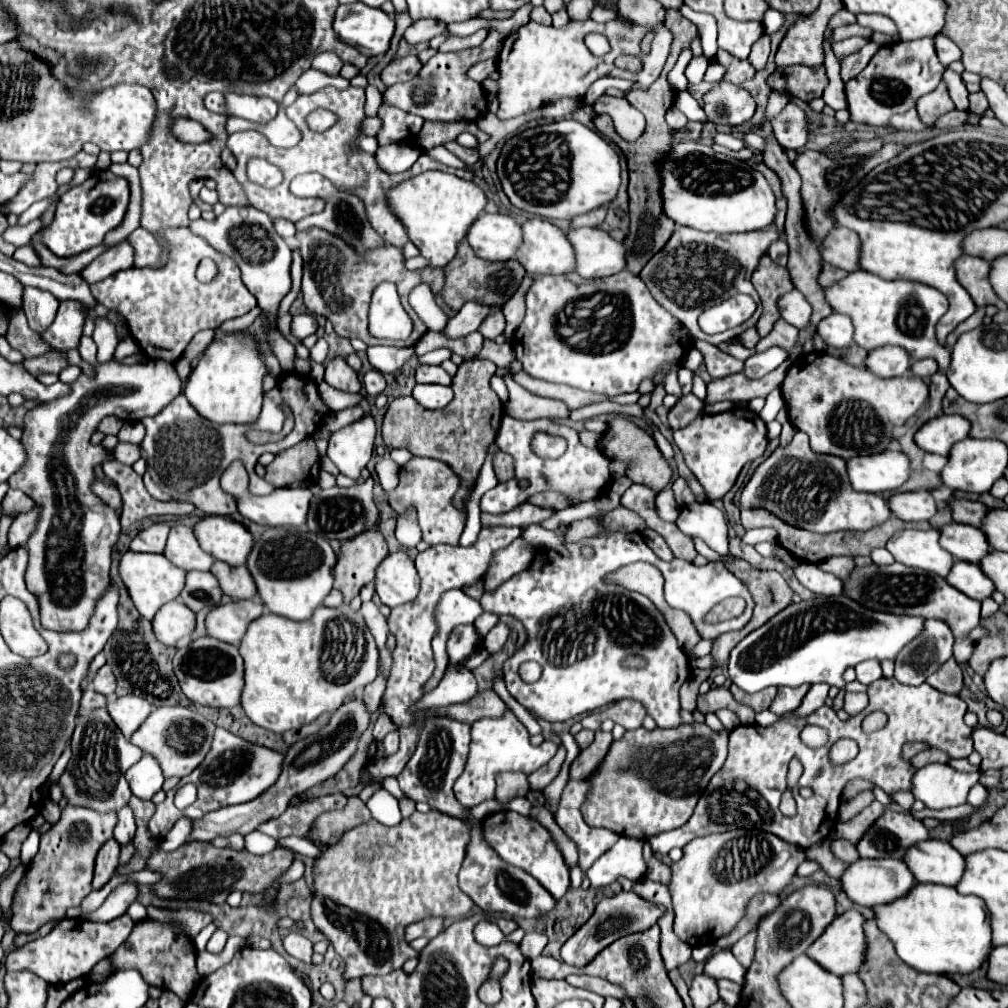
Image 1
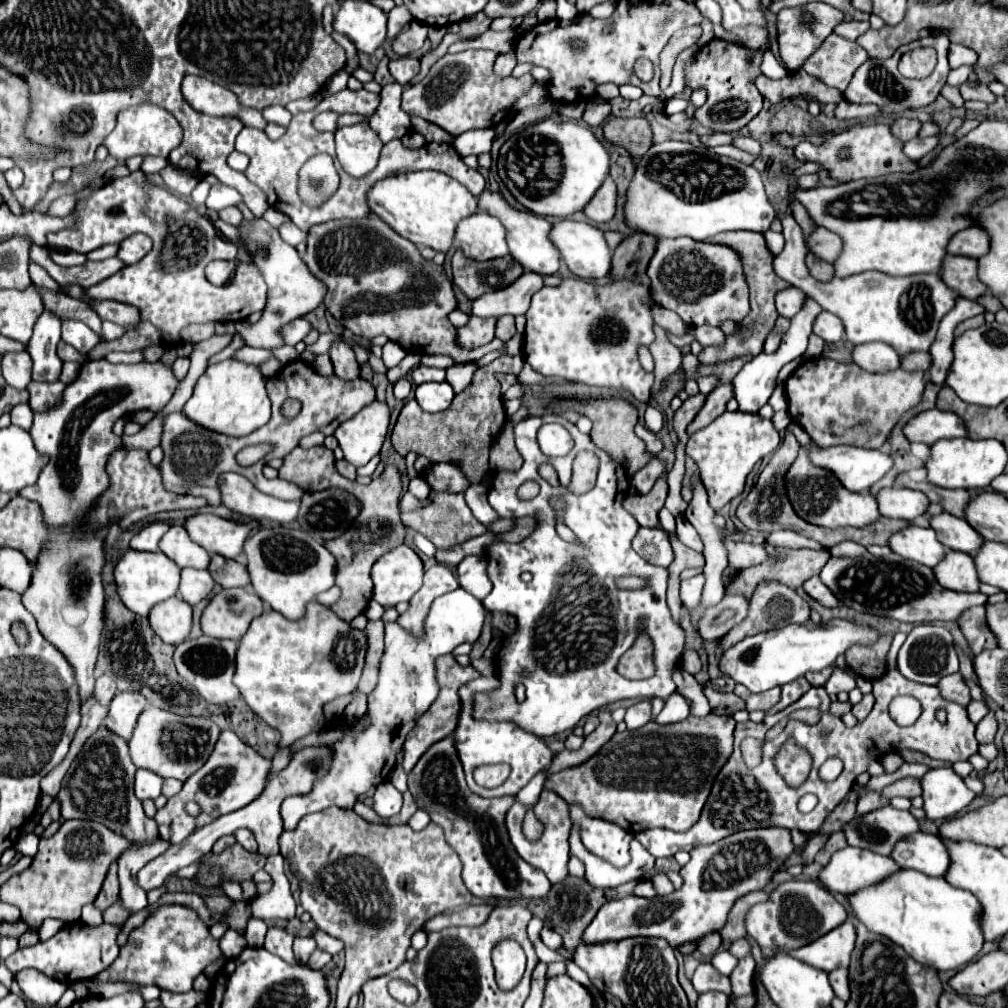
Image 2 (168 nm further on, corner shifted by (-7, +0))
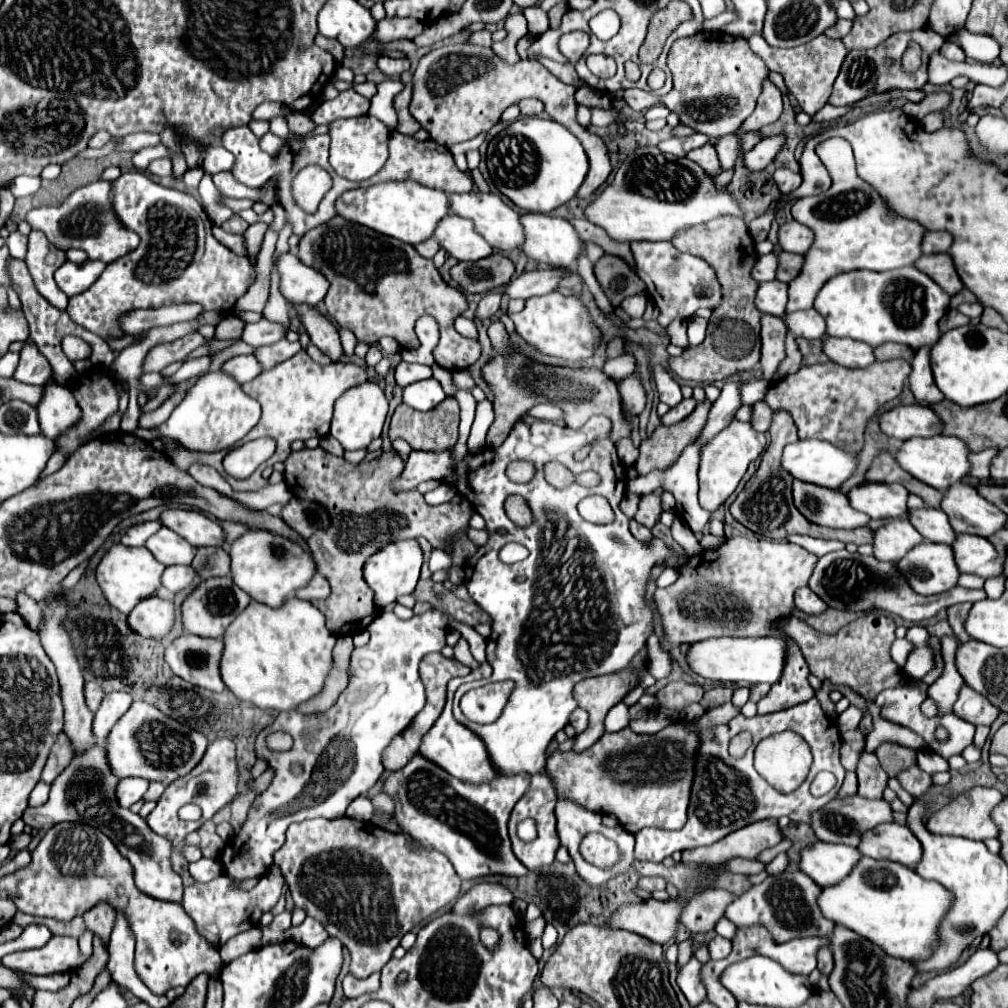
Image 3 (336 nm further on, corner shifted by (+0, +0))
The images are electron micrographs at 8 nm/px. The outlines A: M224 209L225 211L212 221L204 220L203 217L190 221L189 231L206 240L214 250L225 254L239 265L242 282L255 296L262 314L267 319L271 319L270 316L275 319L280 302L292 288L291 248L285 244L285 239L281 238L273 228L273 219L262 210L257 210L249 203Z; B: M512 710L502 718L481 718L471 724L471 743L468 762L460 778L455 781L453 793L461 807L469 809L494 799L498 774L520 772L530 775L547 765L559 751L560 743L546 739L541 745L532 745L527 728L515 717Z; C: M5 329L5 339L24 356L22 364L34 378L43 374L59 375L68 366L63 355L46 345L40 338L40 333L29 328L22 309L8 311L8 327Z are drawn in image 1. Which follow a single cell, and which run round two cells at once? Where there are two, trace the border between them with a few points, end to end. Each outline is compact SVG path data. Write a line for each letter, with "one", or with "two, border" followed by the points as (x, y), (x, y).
A: one
B: one
C: two, border (52, 349), (40, 355), (24, 359)

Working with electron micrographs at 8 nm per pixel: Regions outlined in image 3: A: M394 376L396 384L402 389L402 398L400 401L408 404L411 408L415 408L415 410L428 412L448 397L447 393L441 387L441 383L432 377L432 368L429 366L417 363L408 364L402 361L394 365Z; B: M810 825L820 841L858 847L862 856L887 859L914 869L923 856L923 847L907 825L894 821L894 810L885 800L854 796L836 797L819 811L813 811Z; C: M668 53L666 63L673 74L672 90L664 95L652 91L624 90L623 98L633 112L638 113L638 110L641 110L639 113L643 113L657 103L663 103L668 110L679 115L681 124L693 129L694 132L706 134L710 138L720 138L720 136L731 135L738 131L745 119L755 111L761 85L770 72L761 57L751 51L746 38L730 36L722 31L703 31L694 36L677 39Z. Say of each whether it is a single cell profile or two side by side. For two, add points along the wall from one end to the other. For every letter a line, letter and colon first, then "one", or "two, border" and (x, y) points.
A: two, border (431, 377), (413, 381), (401, 388)
B: two, border (894, 821), (881, 823), (866, 831), (860, 837), (858, 846)
C: one

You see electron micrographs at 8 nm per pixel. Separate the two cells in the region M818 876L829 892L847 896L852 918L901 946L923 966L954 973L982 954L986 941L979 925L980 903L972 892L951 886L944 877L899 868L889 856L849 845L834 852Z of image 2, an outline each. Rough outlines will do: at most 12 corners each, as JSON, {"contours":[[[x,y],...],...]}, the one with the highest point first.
{"contours":[[[846,845],[818,876],[848,894],[884,880],[899,866],[889,856]],[[899,868],[848,894],[852,918],[923,966],[982,954],[980,903]]]}

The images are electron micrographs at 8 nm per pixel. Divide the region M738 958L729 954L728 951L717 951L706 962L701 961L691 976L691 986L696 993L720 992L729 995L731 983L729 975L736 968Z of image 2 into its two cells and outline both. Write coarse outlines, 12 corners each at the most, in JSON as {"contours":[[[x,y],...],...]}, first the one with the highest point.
{"contours":[[[717,951],[708,961],[718,972],[729,976],[738,958]],[[708,960],[699,963],[691,986],[698,995],[711,991],[729,995],[729,976]]]}

